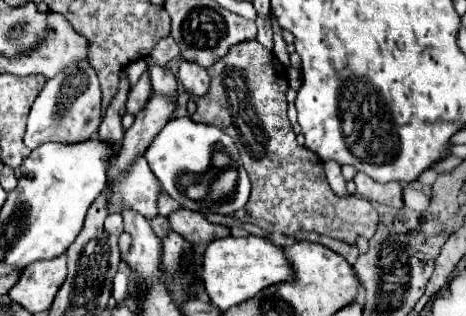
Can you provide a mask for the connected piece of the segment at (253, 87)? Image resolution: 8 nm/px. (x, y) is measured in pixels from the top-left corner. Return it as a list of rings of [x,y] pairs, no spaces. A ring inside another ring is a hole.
[[[247,40],[247,44],[231,48],[207,72],[211,76],[207,96],[189,96],[197,104],[197,112],[191,118],[213,124],[235,140],[251,180],[249,202],[239,212],[233,212],[233,218],[267,232],[297,234],[299,230],[307,230],[349,244],[355,244],[357,236],[371,238],[375,234],[379,216],[373,204],[357,194],[353,198],[335,196],[327,184],[323,160],[297,144],[287,118],[287,70],[271,50],[263,48],[257,40]]]

